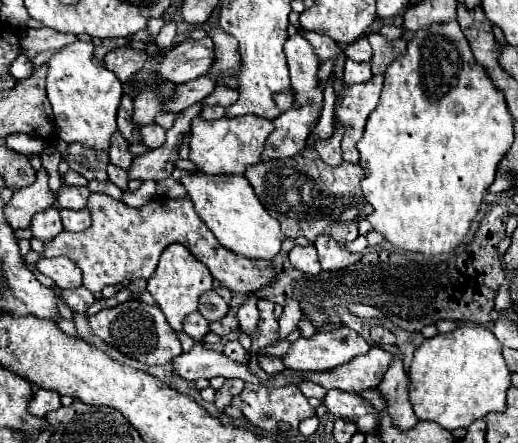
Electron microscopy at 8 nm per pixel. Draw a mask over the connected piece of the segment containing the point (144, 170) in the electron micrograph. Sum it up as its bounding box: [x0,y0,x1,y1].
[128,103,202,181]

